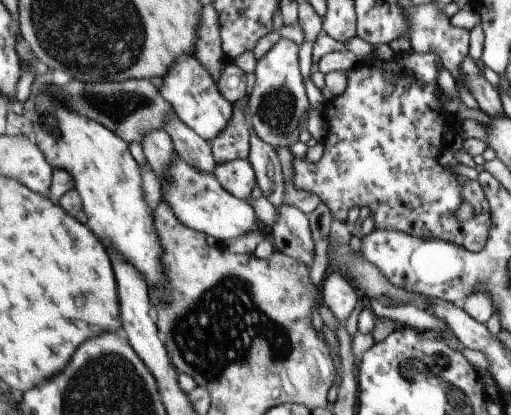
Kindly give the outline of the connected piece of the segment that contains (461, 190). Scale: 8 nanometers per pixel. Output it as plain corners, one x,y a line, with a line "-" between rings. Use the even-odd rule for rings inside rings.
409,49
390,60
381,61
371,57
345,71
343,93
333,101
327,101
323,110
327,129
322,157
315,163
294,157
292,182
298,190
316,193
337,221
345,222
351,207
367,207
375,228
445,240
468,252
478,252
485,245
491,223
483,191
477,180
464,179
461,182
461,177
452,175
437,163
438,156
445,148
442,133
445,128
453,128
456,122
440,104
444,95
435,81
437,63
440,60
435,54
418,54
-
461,202
469,203
474,211
474,217
463,223
453,215

